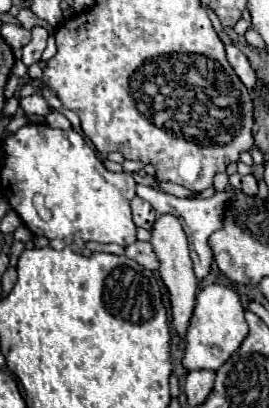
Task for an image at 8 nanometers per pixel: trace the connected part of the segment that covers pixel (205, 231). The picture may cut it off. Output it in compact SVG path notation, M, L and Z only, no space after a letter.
M138 184L136 186L136 194L140 198L144 198L146 202L150 202L152 208L156 210L156 214L174 214L182 222L184 232L186 232L186 238L190 242L190 258L194 262L194 274L196 274L198 280L204 280L210 274L210 266L212 266L212 260L214 260L214 252L210 250L208 238L210 238L212 232L216 232L216 230L222 228L222 218L224 218L226 206L230 206L230 202L236 198L234 188L228 186L226 190L214 194L212 198L190 198L190 200L184 200L184 198L176 198L176 196L158 192L152 186Z

